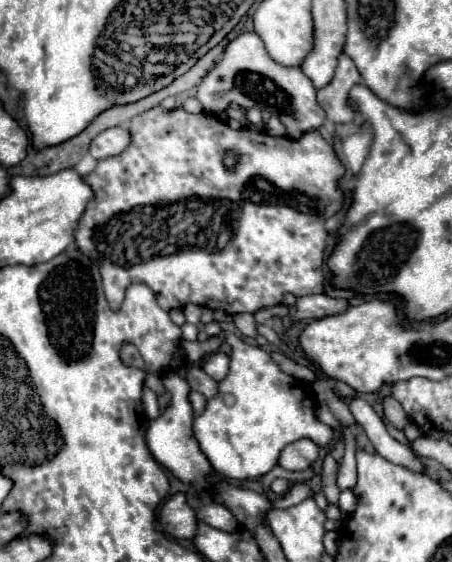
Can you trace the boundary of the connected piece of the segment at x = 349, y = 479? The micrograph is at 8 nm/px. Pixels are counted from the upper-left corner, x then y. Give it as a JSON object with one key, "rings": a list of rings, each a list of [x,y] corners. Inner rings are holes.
{"rings":[[[355,426],[345,430],[345,456],[337,474],[337,488],[347,490],[357,484],[357,470],[355,470]]]}

